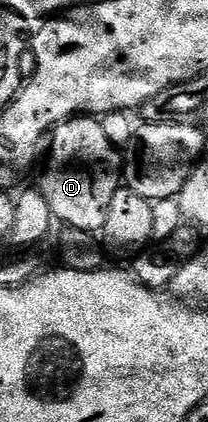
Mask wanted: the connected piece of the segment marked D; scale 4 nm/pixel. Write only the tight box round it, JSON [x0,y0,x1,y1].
[35,116,123,231]

